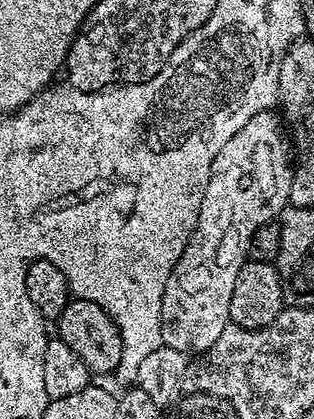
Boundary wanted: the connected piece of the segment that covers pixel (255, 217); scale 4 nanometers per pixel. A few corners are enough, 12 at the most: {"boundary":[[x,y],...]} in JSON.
{"boundary":[[261,111],[214,159],[164,285],[162,342],[231,326],[252,233],[290,203],[292,151]]}

